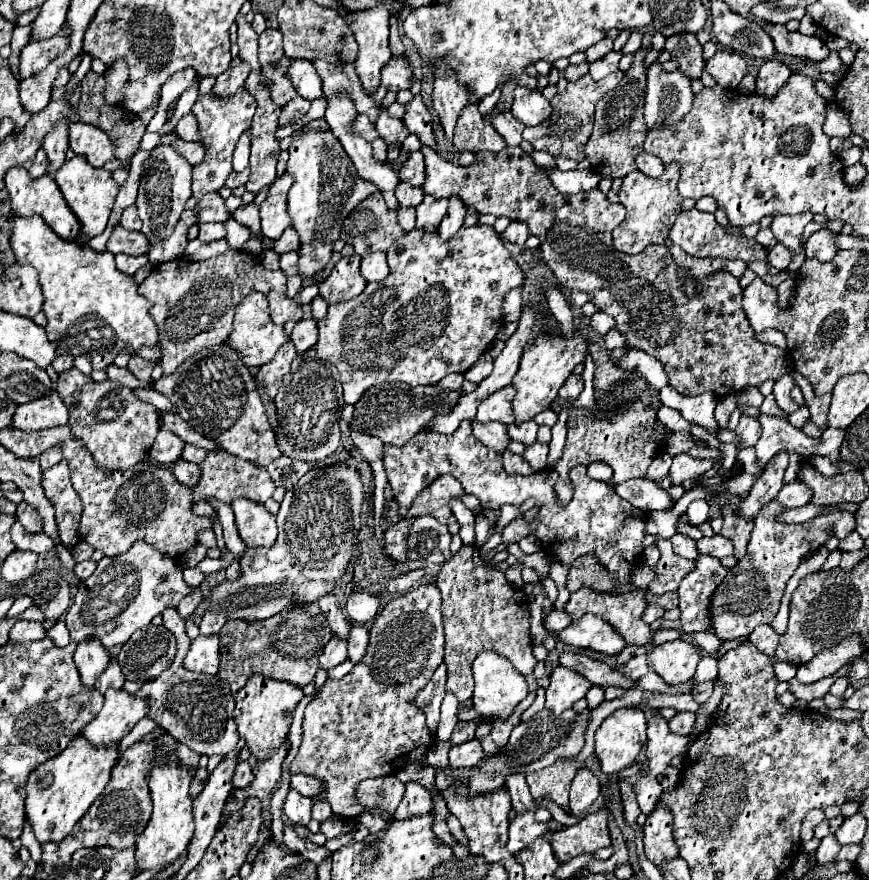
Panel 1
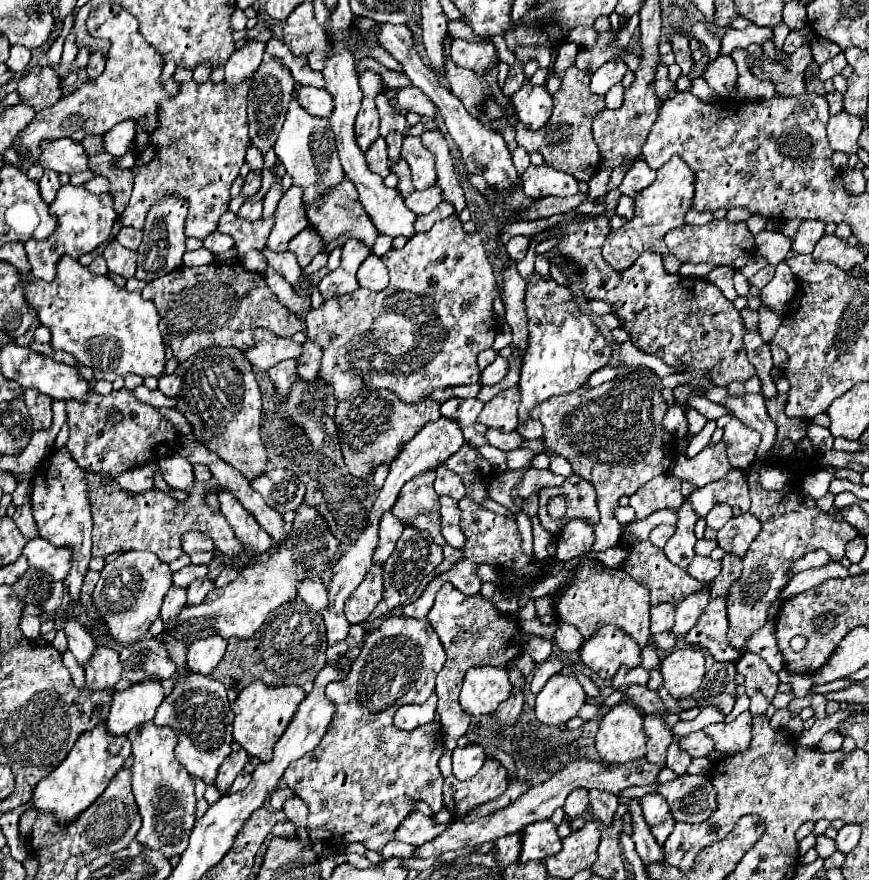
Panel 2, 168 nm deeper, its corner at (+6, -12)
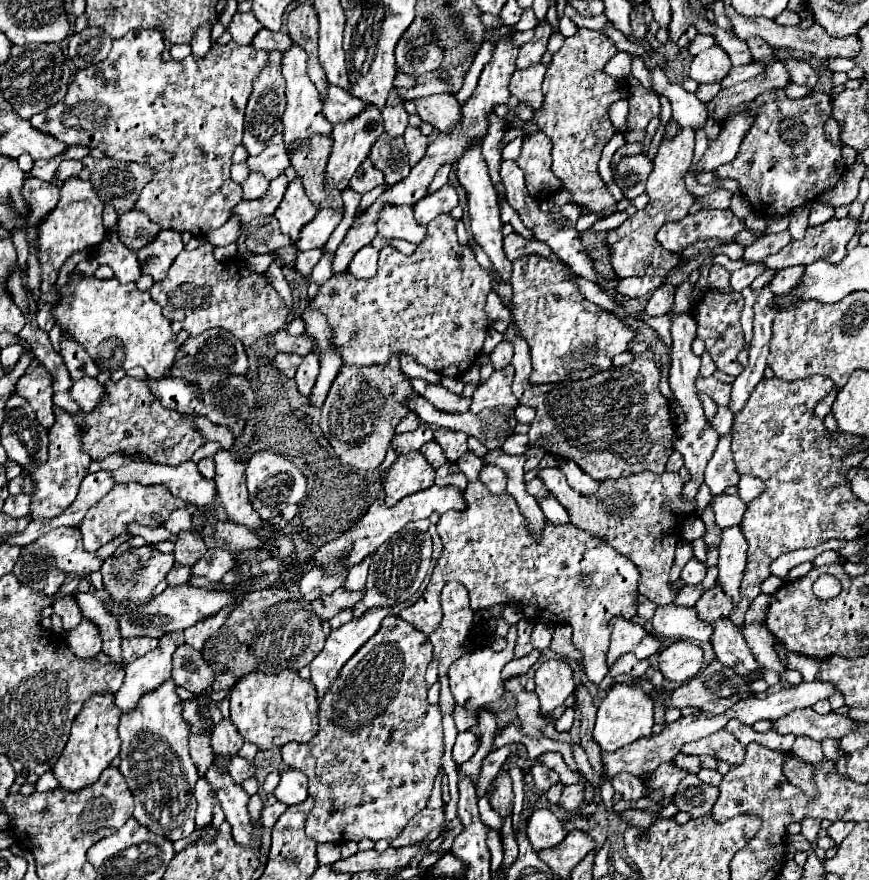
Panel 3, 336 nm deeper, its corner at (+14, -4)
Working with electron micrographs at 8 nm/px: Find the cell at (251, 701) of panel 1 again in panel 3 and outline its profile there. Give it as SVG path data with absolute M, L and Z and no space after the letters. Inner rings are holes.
M283 670L281 674L261 674L261 672L247 674L233 686L229 702L231 702L233 726L245 738L245 742L255 744L259 750L279 748L291 740L307 742L317 732L317 692L311 680L301 680L293 670Z

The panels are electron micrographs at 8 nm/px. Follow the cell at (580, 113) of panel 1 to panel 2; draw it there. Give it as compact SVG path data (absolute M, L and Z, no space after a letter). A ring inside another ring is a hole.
M577 66L569 68L563 76L561 88L553 94L553 116L549 122L539 130L529 130L525 124L517 124L517 144L523 146L527 152L541 152L545 162L557 170L571 174L579 182L589 182L601 168L599 148L593 142L591 124L593 118L605 110L603 96L597 96L589 88L589 70L579 70Z

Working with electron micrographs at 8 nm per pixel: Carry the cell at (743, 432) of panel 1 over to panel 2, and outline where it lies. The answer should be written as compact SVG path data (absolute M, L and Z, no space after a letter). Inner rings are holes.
M731 418L731 422L723 430L725 430L723 440L729 442L729 446L727 446L729 462L739 470L749 468L749 464L753 464L753 460L755 460L755 452L761 442L761 434L751 430L749 426L741 424L737 418Z

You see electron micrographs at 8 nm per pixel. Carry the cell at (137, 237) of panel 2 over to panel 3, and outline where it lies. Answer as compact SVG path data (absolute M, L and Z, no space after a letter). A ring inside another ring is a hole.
M137 210L121 214L117 220L119 240L131 250L139 250L145 244L149 244L159 230L161 230L159 224L151 222L143 212L137 212Z

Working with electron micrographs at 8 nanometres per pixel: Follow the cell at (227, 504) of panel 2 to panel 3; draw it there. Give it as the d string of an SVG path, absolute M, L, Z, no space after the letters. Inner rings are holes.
M219 450L215 454L215 464L217 464L217 472L215 472L217 496L229 518L235 524L243 524L251 530L261 528L263 520L251 506L243 478L247 464L227 450Z

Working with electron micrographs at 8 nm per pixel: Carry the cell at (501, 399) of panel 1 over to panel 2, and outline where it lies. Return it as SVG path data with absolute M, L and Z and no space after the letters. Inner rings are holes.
M511 386L499 392L493 400L489 400L479 416L479 422L487 428L501 428L501 430L515 430L519 424L517 416L519 406L519 386Z

